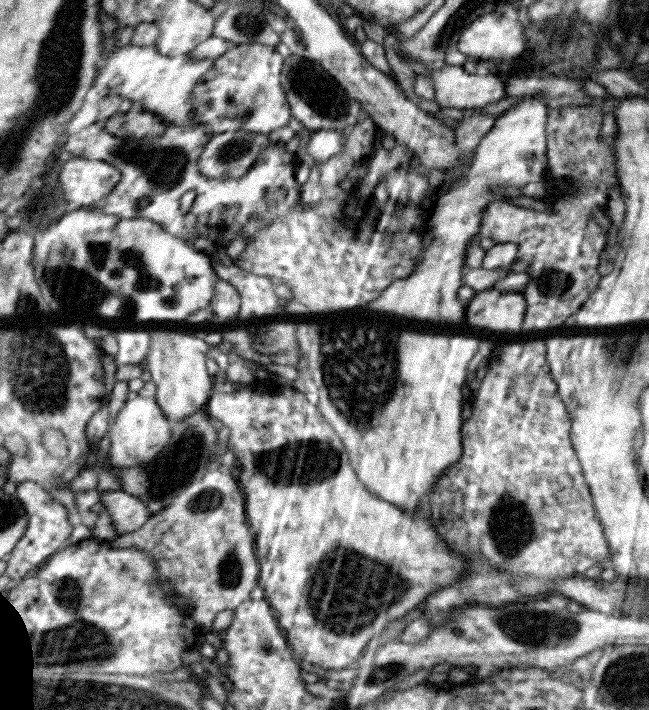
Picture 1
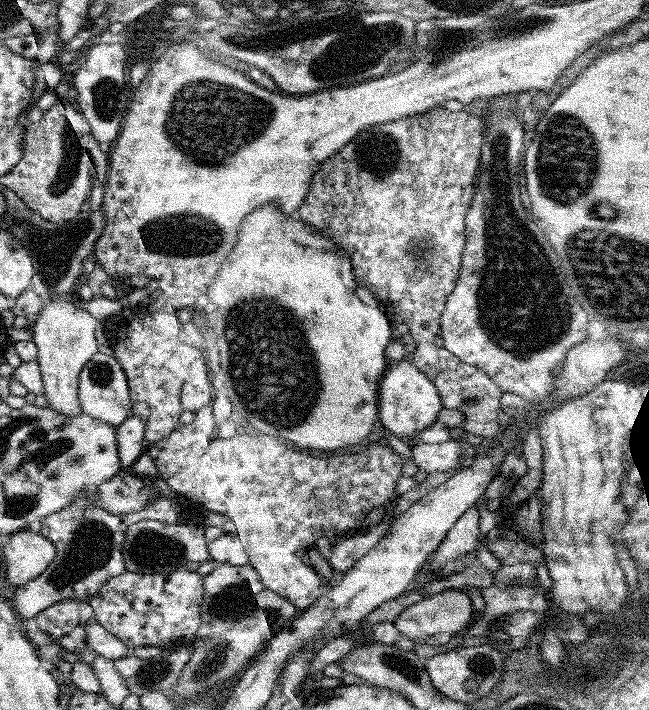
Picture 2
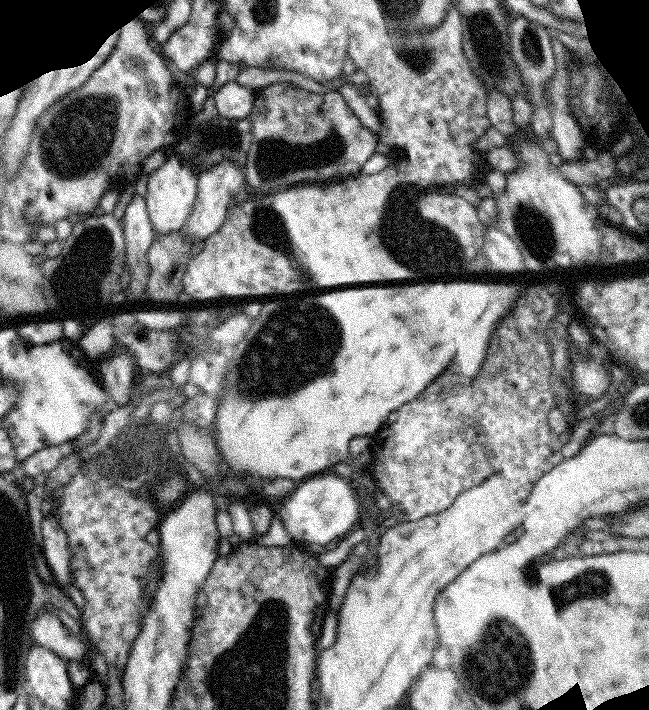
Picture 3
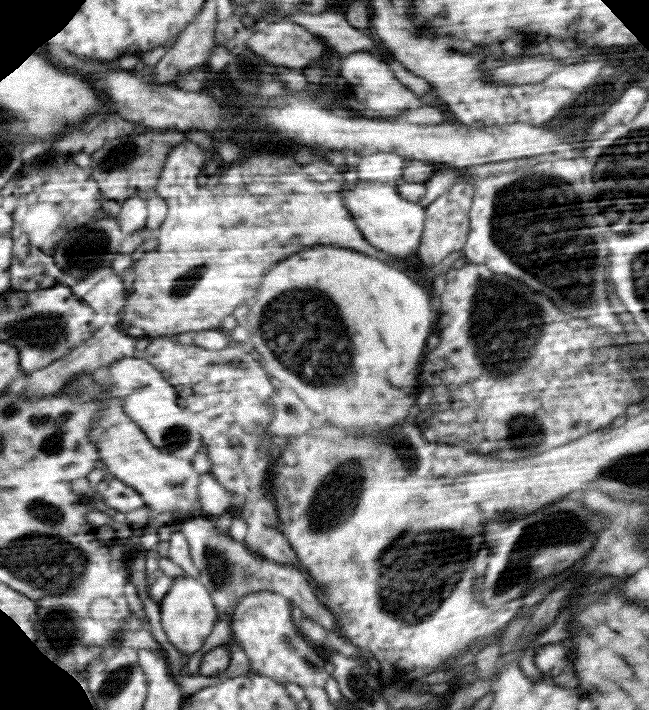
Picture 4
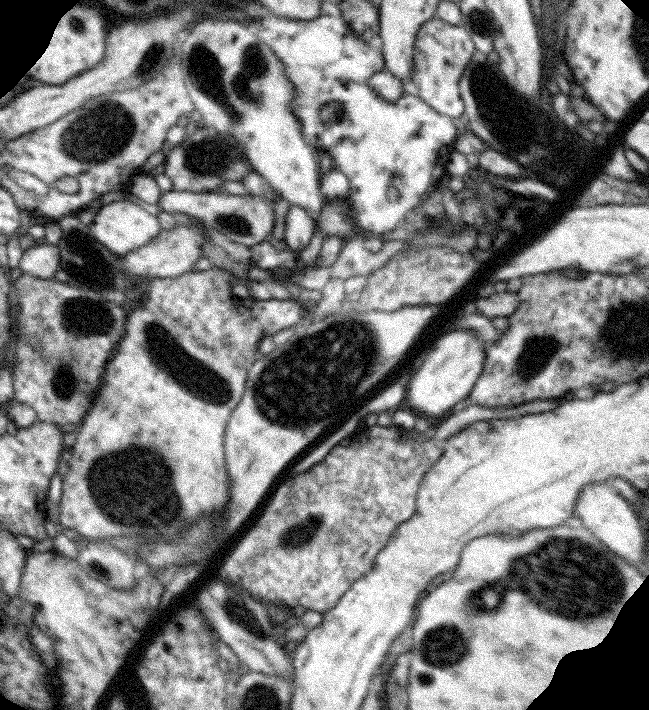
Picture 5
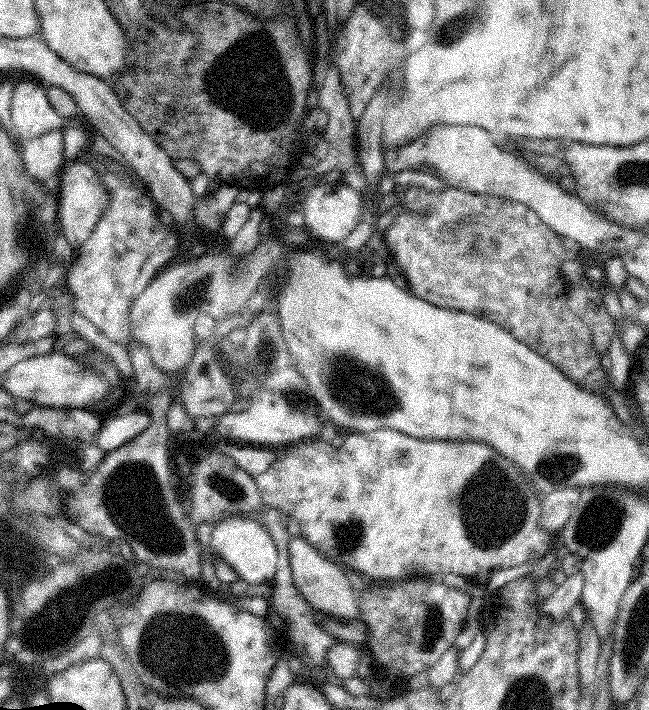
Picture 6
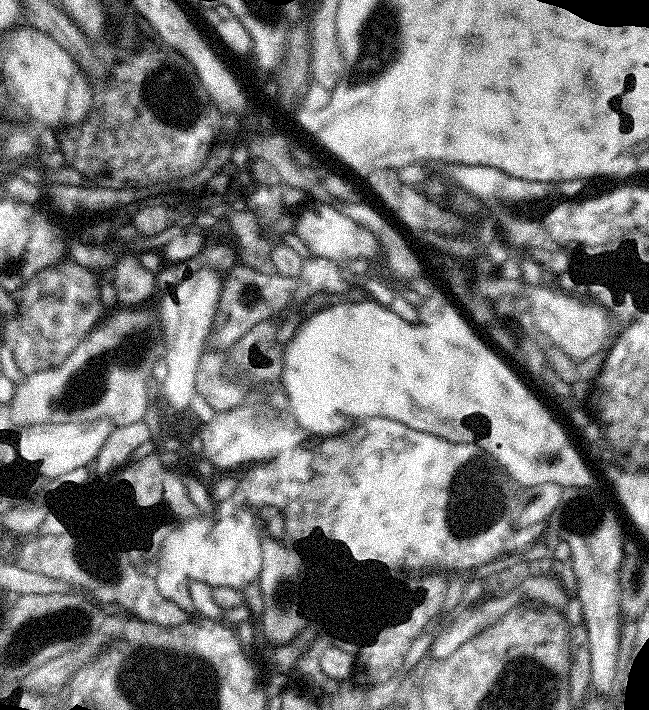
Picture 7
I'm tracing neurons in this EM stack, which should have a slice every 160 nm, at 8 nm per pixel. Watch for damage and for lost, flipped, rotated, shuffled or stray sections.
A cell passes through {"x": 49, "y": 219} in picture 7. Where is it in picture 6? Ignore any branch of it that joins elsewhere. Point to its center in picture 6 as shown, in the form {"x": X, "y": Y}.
{"x": 82, "y": 199}

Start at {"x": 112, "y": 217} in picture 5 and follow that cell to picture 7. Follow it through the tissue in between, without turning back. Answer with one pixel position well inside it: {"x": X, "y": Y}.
{"x": 218, "y": 547}

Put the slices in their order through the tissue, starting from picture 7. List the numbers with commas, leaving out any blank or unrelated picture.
7, 6, 3, 5, 1, 2, 4

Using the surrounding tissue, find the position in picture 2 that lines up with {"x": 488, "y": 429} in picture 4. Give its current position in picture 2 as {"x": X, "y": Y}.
{"x": 356, "y": 190}

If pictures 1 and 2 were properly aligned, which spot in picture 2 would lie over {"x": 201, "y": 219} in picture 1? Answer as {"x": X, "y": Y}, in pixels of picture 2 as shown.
{"x": 124, "y": 491}

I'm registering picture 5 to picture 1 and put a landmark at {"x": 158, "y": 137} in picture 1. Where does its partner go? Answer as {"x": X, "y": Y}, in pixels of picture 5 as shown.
{"x": 369, "y": 23}

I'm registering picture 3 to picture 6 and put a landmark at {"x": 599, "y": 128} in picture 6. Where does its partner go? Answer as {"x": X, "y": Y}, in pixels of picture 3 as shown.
{"x": 616, "y": 566}

